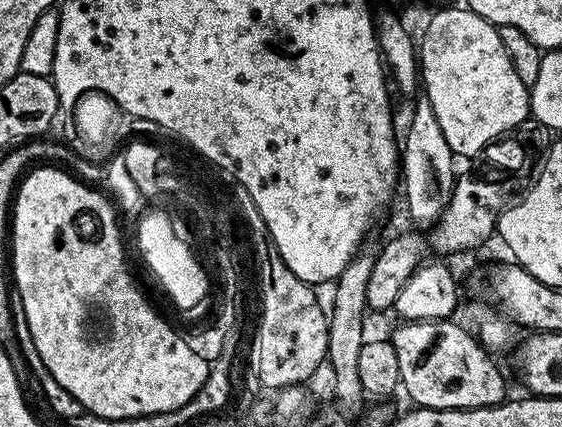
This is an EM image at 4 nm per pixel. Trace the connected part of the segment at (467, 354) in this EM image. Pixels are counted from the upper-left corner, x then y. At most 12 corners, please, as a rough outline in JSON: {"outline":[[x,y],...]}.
{"outline":[[449,318],[397,324],[415,408],[507,402],[495,356]]}

